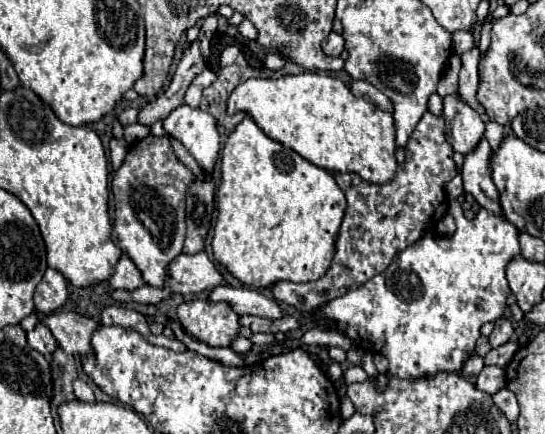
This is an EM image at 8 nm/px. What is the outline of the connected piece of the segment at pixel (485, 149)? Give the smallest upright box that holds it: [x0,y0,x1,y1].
[462,137,500,215]

